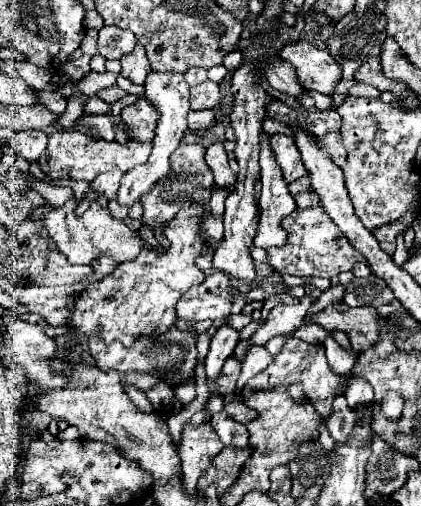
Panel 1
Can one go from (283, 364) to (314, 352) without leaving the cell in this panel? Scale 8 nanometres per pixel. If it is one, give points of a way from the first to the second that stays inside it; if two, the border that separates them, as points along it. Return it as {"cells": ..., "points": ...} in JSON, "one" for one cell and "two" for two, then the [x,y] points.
{"cells":"one","points":[[296,356]]}

